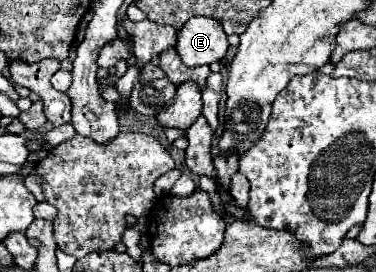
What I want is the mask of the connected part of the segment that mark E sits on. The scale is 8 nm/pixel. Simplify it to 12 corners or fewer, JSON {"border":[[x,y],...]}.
{"border":[[192,17],[178,31],[174,49],[188,67],[226,55],[220,21]]}

